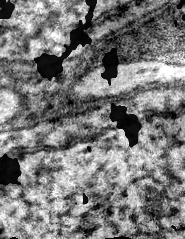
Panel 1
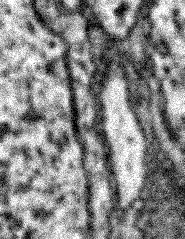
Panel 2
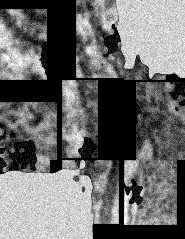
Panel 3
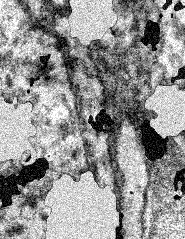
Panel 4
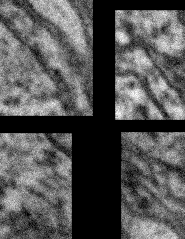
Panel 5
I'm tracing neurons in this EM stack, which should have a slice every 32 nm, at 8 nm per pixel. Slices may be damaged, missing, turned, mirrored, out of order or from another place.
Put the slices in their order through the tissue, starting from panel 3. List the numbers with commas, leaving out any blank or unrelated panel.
3, 4, 1, 5, 2

